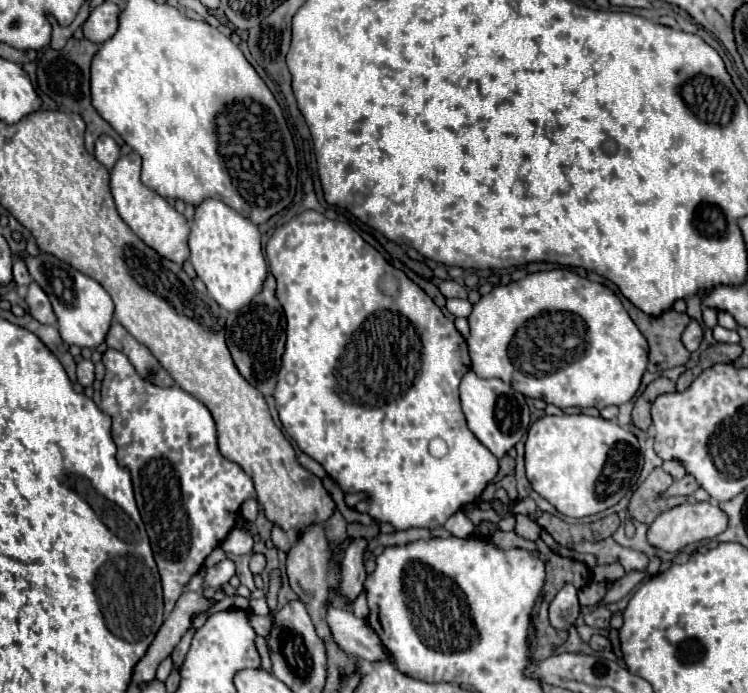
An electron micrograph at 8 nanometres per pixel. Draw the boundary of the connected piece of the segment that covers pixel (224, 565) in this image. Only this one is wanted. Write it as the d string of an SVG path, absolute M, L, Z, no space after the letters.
M226 558L226 560L218 562L216 566L206 568L206 576L204 576L202 586L204 586L204 588L222 588L222 586L234 576L234 572L236 572L234 562Z

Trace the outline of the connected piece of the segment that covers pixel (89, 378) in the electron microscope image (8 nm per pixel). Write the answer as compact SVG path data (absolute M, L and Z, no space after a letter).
M82 360L78 364L78 372L76 374L78 374L78 384L80 386L84 386L84 388L92 386L92 382L94 382L94 364L90 360Z

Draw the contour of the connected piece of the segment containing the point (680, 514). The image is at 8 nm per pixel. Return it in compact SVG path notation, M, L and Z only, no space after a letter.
M684 502L680 506L674 506L666 512L662 512L652 526L648 528L648 540L650 544L666 550L666 552L678 552L688 544L694 544L702 538L714 538L722 534L728 526L728 516L716 502Z

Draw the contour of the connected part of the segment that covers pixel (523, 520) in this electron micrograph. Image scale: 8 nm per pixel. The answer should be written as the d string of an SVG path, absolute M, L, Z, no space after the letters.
M516 514L516 528L514 532L526 540L538 540L540 538L540 532L542 528L528 516L522 516L522 514Z

